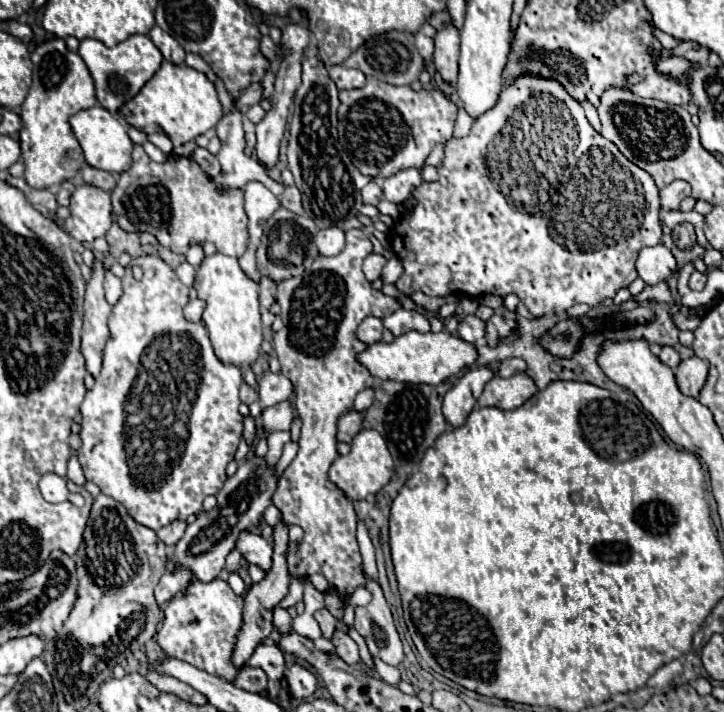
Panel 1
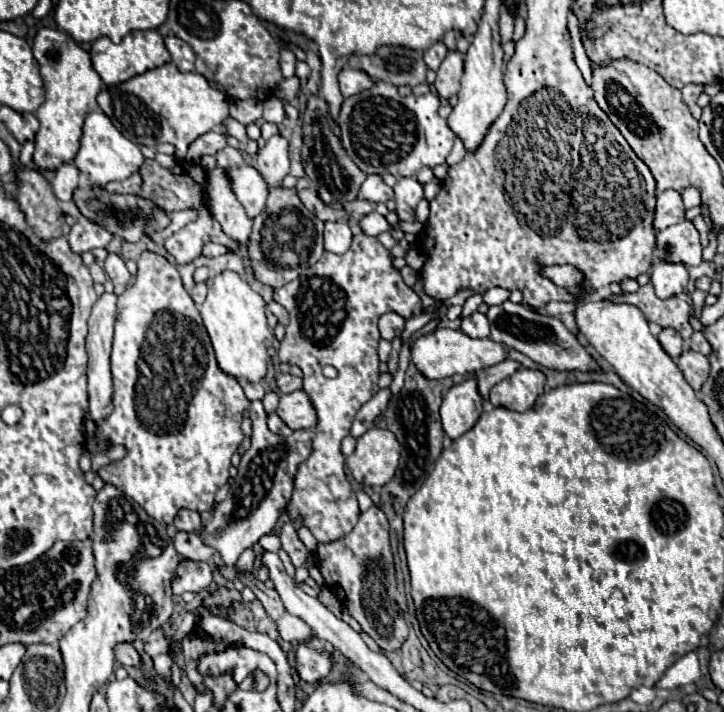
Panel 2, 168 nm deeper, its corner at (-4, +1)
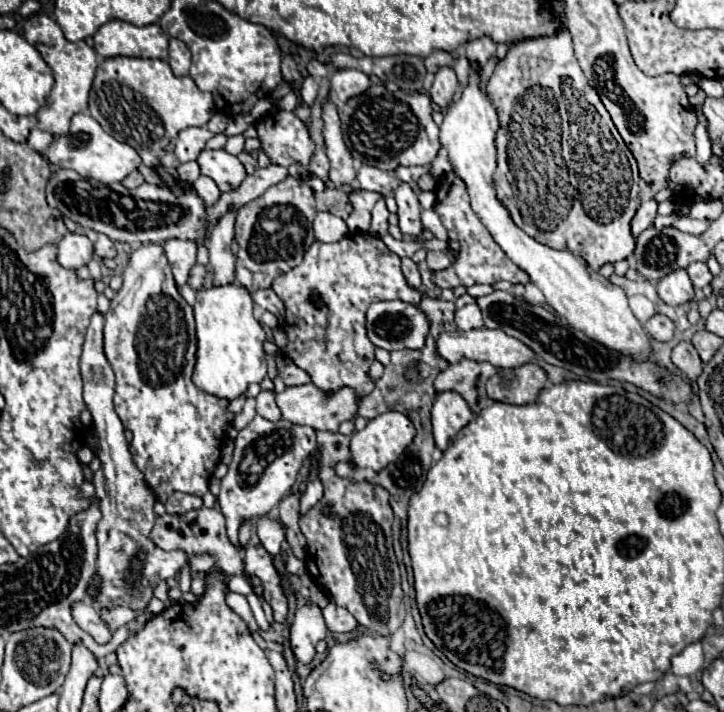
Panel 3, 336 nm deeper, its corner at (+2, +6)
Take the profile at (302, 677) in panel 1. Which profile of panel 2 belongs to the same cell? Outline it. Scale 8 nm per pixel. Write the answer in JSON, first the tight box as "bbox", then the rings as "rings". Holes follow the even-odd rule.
{"bbox":[296,637,330,683],"rings":[[[318,637],[306,639],[304,643],[300,643],[296,647],[296,671],[298,671],[300,679],[308,681],[308,683],[318,683],[330,673],[330,657],[324,653],[324,643]]]}

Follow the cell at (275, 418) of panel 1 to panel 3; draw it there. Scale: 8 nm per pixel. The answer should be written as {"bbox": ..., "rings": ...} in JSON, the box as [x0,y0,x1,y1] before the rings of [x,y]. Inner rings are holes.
{"bbox":[276,384,358,432],"rings":[[[302,384],[302,386],[290,386],[284,392],[276,394],[276,404],[282,412],[282,420],[288,420],[292,424],[300,424],[300,426],[310,426],[314,430],[328,430],[328,432],[338,432],[340,422],[350,420],[356,416],[356,408],[358,408],[358,400],[354,390],[350,388],[342,388],[338,394],[332,394],[330,398],[326,398],[322,394],[322,390],[318,390],[314,384]]]}

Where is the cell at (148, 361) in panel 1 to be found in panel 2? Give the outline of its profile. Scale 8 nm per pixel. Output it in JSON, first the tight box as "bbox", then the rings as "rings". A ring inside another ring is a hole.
{"bbox":[98,251,250,525],"rings":[[[144,251],[140,255],[134,285],[118,295],[112,375],[114,411],[108,419],[98,423],[98,439],[108,439],[112,445],[124,445],[128,453],[124,459],[102,467],[98,471],[100,477],[130,495],[150,517],[162,525],[170,525],[182,507],[198,513],[212,511],[214,493],[228,483],[230,457],[244,439],[240,425],[250,403],[240,383],[220,371],[218,363],[214,361],[204,323],[194,301],[182,287],[176,265],[158,253]],[[184,339],[200,339],[200,353]]]}

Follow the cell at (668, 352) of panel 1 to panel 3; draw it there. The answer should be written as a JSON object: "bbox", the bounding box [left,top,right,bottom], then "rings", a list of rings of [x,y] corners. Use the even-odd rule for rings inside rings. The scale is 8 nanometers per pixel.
{"bbox":[644,314,674,342],"rings":[[[656,314],[644,324],[644,330],[658,342],[670,342],[674,336],[674,322],[662,314]]]}

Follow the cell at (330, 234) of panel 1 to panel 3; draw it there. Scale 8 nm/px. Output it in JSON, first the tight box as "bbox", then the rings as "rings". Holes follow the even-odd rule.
{"bbox":[314,212,348,242],"rings":[[[318,212],[314,220],[314,234],[320,242],[340,242],[348,234],[348,226],[340,216],[330,212]]]}

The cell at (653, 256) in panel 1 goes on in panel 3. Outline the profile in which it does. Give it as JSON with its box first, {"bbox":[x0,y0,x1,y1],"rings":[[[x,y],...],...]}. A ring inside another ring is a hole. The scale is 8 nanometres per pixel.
{"bbox":[654,268,694,306],"rings":[[[678,268],[678,270],[666,274],[654,286],[656,286],[658,296],[670,306],[678,306],[678,304],[690,302],[694,298],[694,288],[692,288],[692,282],[684,268]]]}

